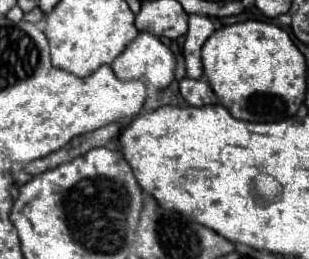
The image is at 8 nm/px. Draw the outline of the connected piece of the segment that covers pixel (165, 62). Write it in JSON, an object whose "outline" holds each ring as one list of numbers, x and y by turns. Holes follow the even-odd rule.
{"outline":[[140,32,128,46,126,50,112,62,112,70,114,74,120,78,120,80,140,80,146,90,148,90,148,100,146,100,146,110,156,110,160,104,154,104,158,102,158,98,154,98,160,90,168,88,170,82,174,80,174,68,176,68,176,60,174,60,174,54,172,50,162,44,156,36,148,34,148,32],[154,100,154,102,152,102]]}

